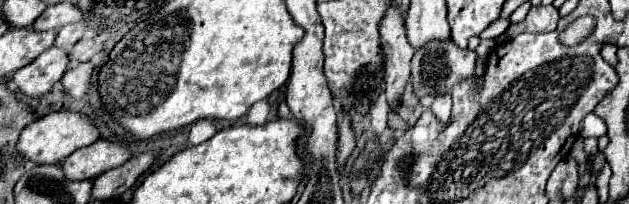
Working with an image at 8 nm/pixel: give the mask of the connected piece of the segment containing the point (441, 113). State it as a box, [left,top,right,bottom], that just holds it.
[430,93,452,123]

